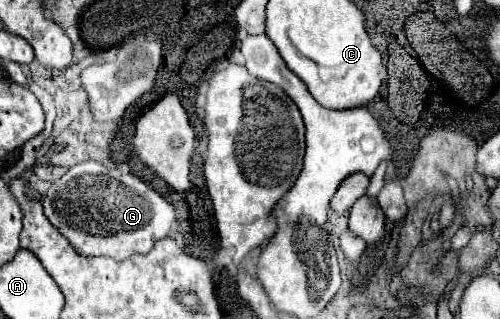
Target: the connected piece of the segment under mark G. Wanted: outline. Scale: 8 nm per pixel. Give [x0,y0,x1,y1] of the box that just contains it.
[42,162,174,260]

